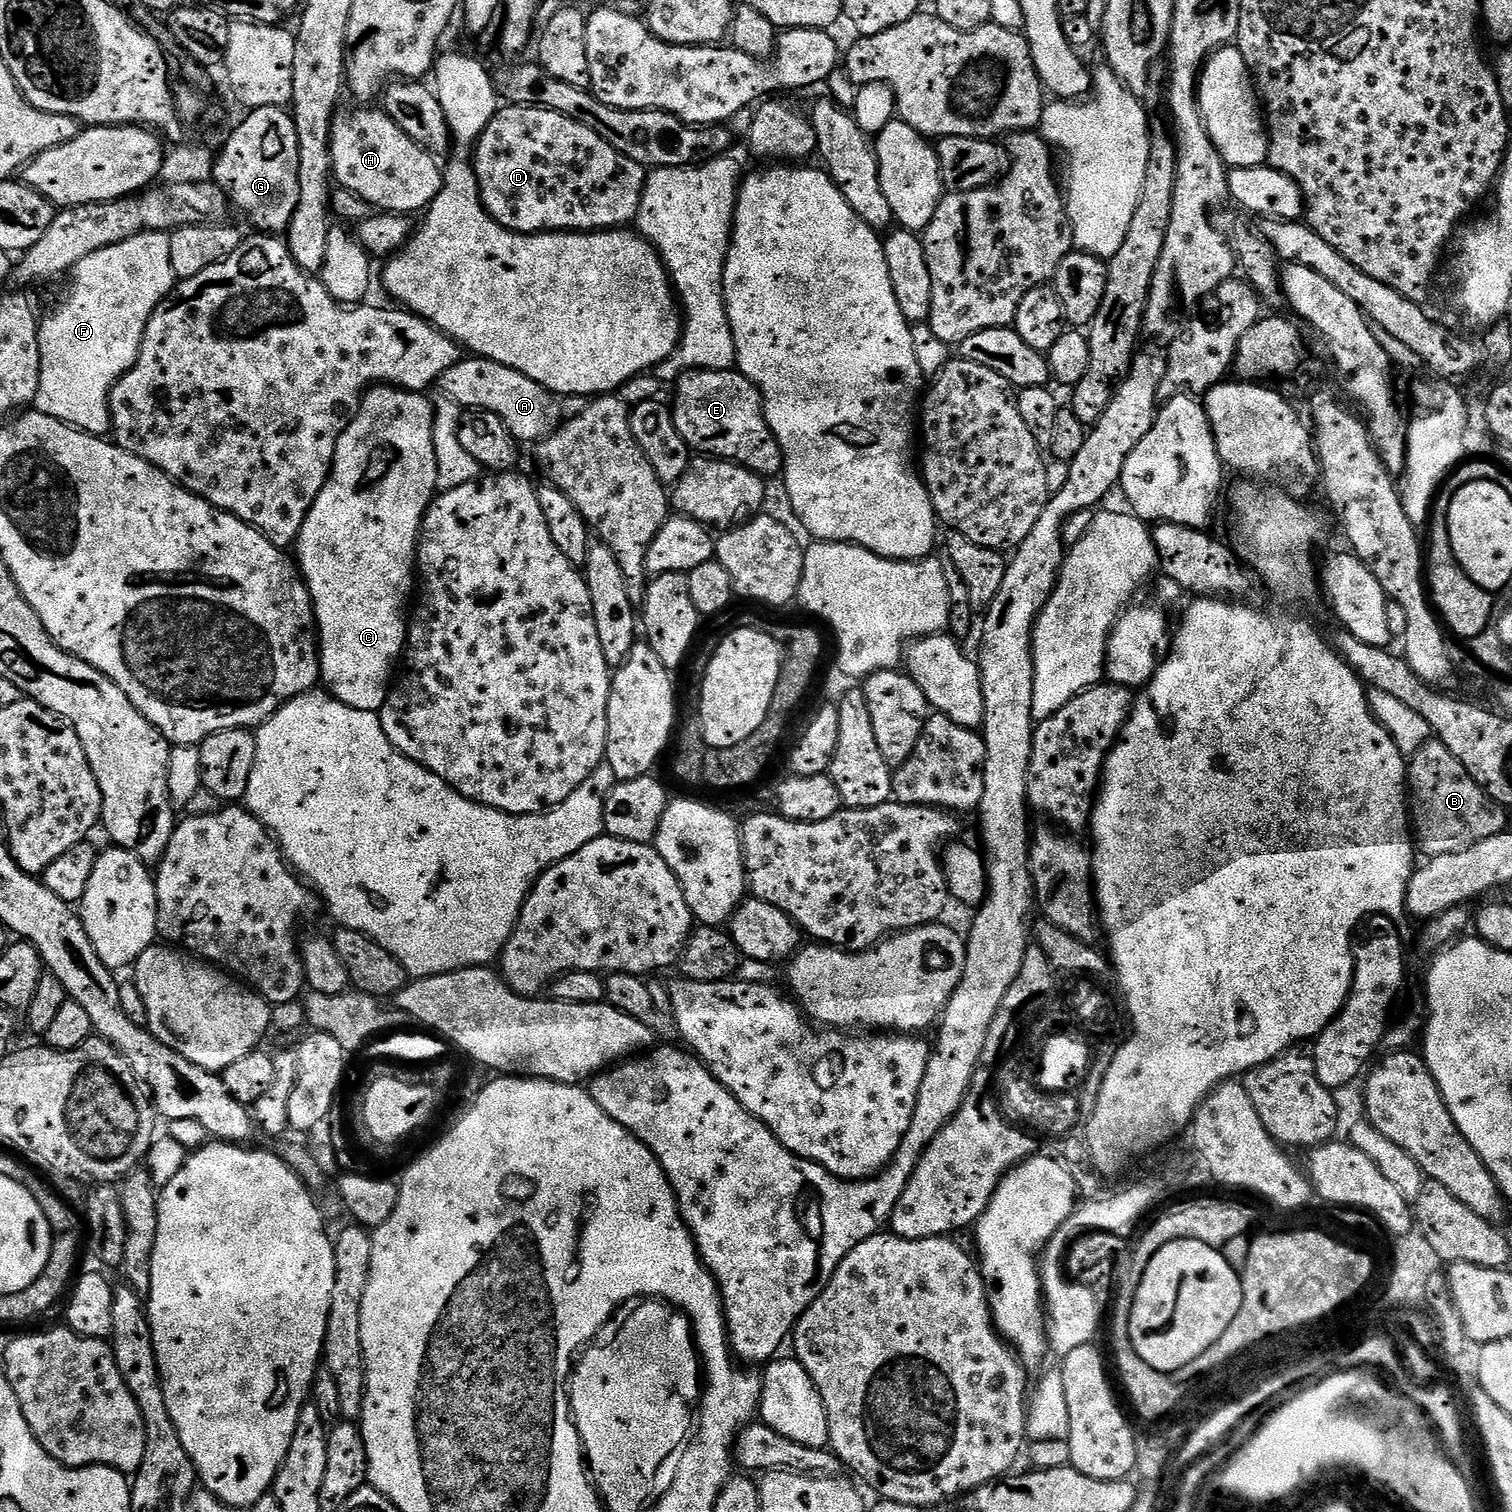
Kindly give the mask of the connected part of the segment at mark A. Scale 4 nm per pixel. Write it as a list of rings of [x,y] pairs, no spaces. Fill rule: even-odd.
[[[479,358],[471,362],[473,364],[461,362],[450,366],[450,370],[446,370],[439,378],[439,387],[444,387],[443,395],[453,404],[464,410],[498,414],[521,445],[535,445],[556,431],[558,404],[553,393],[545,390],[538,382],[526,378],[526,374],[510,370],[510,366],[502,366],[493,360]]]

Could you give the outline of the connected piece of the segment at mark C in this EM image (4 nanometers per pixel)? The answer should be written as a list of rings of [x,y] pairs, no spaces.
[[[373,386],[364,393],[358,407],[355,409],[354,415],[348,425],[346,431],[344,431],[338,438],[336,443],[336,453],[332,459],[332,467],[328,473],[328,481],[325,482],[324,488],[318,494],[318,498],[314,502],[314,506],[308,512],[306,522],[302,526],[299,537],[294,545],[295,555],[298,557],[298,567],[304,577],[304,582],[308,586],[308,593],[312,595],[312,606],[316,610],[316,631],[318,633],[318,647],[320,650],[320,680],[322,681],[323,687],[327,689],[329,693],[335,699],[342,701],[346,706],[350,706],[354,710],[362,710],[363,712],[375,712],[379,713],[381,706],[386,702],[388,693],[390,691],[390,681],[393,679],[392,676],[392,663],[399,661],[401,657],[405,655],[406,645],[408,643],[408,625],[410,623],[410,604],[408,608],[408,599],[413,599],[414,596],[414,585],[417,583],[417,562],[416,562],[416,549],[418,547],[418,541],[420,539],[420,529],[424,522],[424,515],[428,512],[428,507],[432,505],[432,501],[438,492],[438,462],[436,461],[436,451],[434,450],[434,430],[432,429],[432,421],[434,419],[434,408],[430,403],[428,404],[427,395],[418,392],[406,392],[402,388],[394,388],[391,386]]]

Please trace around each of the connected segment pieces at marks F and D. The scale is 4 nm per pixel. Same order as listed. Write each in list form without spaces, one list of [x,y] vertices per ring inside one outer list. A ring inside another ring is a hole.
[[[140,232],[134,238],[126,238],[126,242],[118,242],[109,248],[98,250],[82,262],[78,262],[70,273],[72,285],[68,288],[68,297],[49,314],[48,317],[39,321],[40,326],[40,381],[38,382],[38,394],[36,395],[35,411],[46,414],[50,418],[58,418],[63,424],[71,424],[72,427],[82,432],[89,432],[91,436],[109,435],[112,426],[112,411],[108,409],[108,398],[114,385],[132,369],[134,362],[140,353],[144,331],[149,318],[154,310],[172,293],[178,281],[174,270],[170,266],[170,235],[166,232]]]
[[[504,106],[486,126],[474,149],[480,201],[492,220],[506,230],[537,232],[607,232],[631,225],[640,213],[646,169],[626,158],[594,130],[549,108]]]

